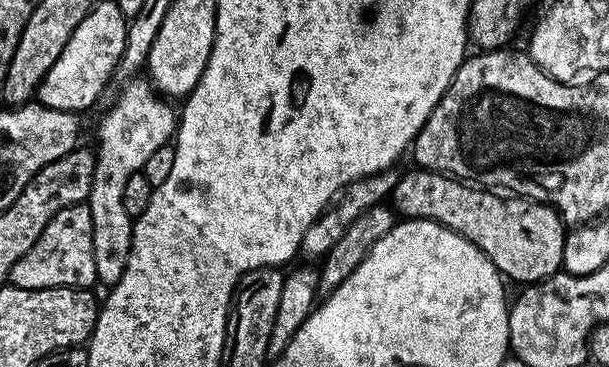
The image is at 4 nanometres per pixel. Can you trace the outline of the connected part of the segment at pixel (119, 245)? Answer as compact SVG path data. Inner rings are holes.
M136 76L120 90L123 91L119 99L99 122L99 143L93 146L95 172L89 199L93 216L93 264L98 285L103 288L113 287L121 280L131 255L133 219L125 212L125 183L129 176L140 173L145 160L157 148L168 145L177 133L176 107L174 110L170 101L160 97L146 77Z

